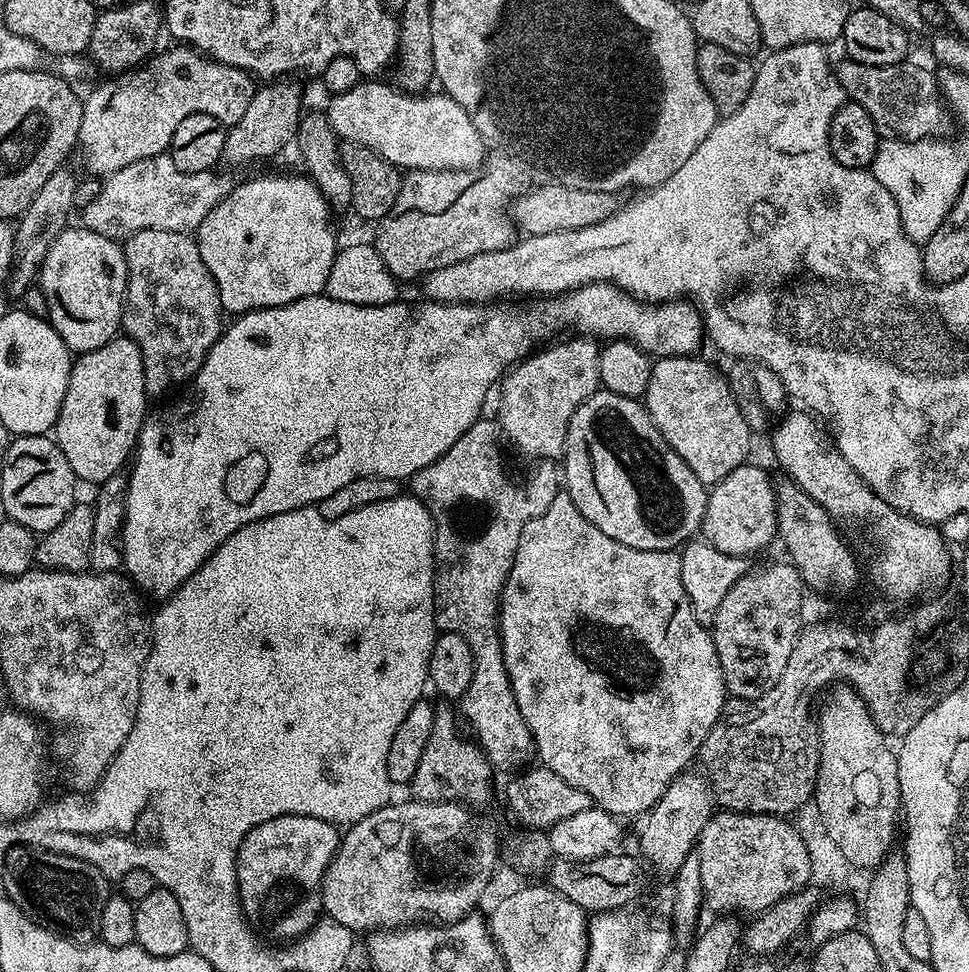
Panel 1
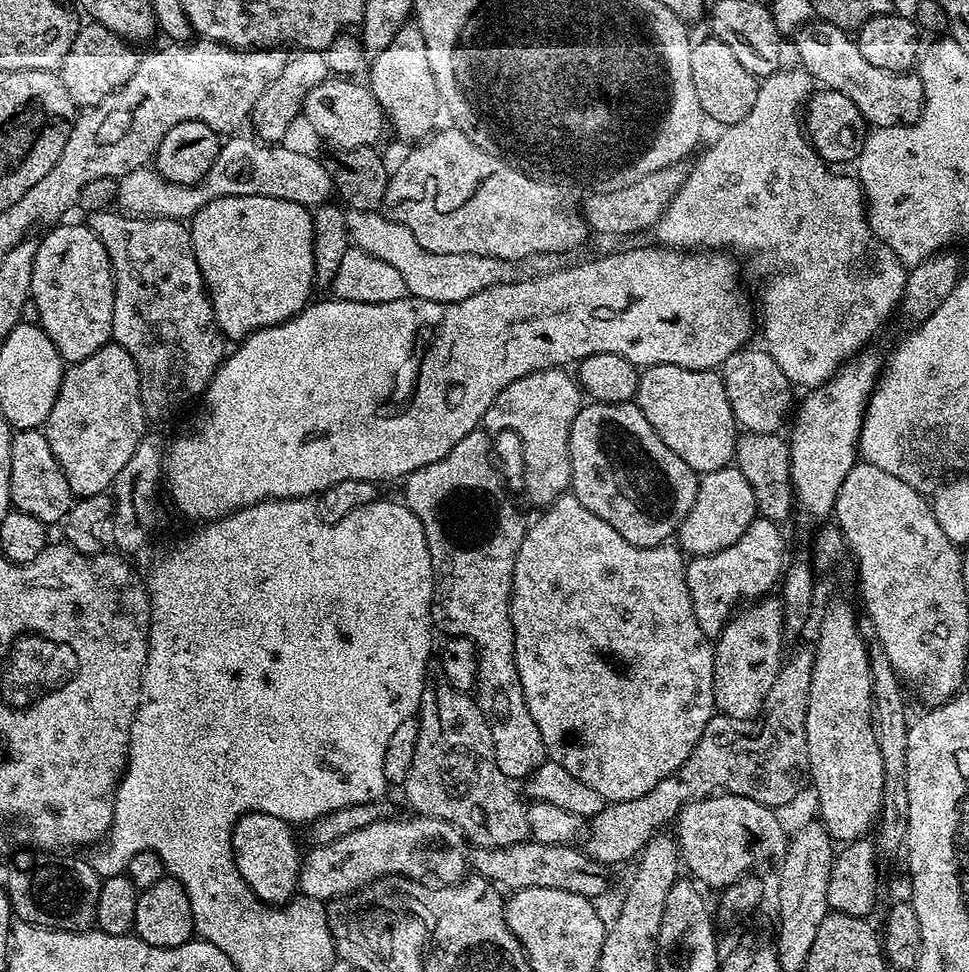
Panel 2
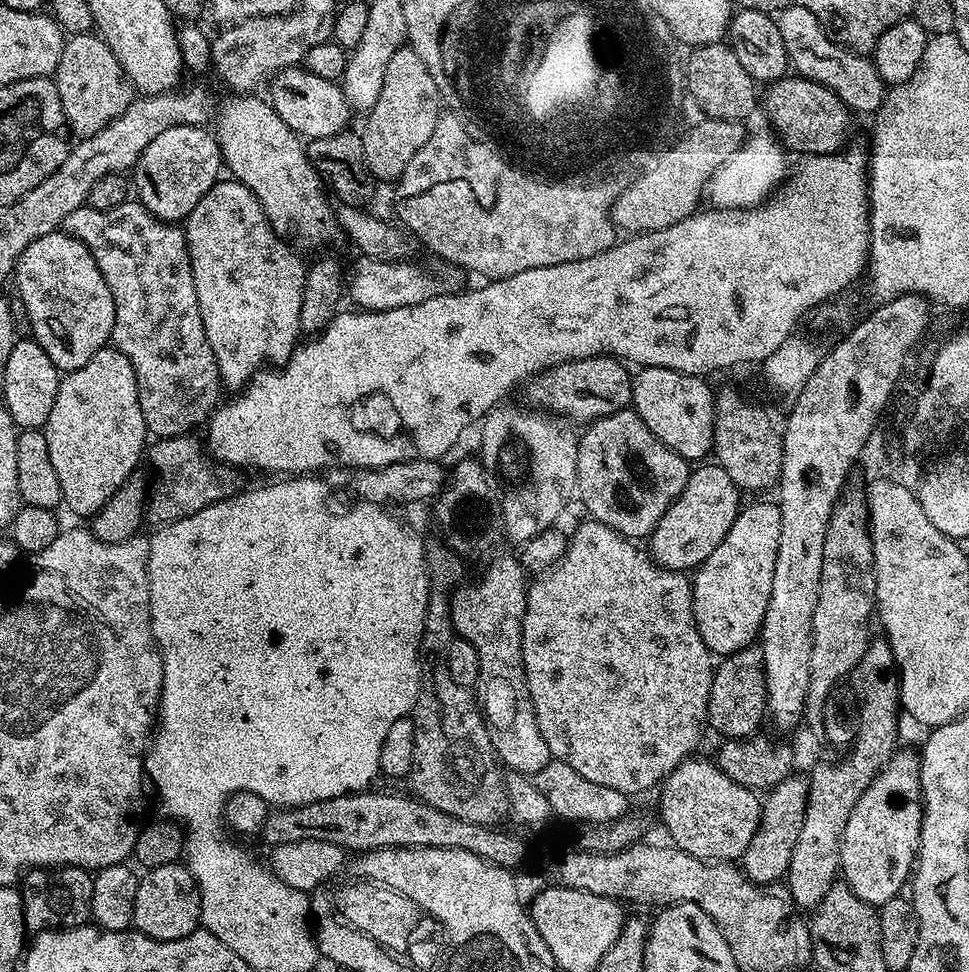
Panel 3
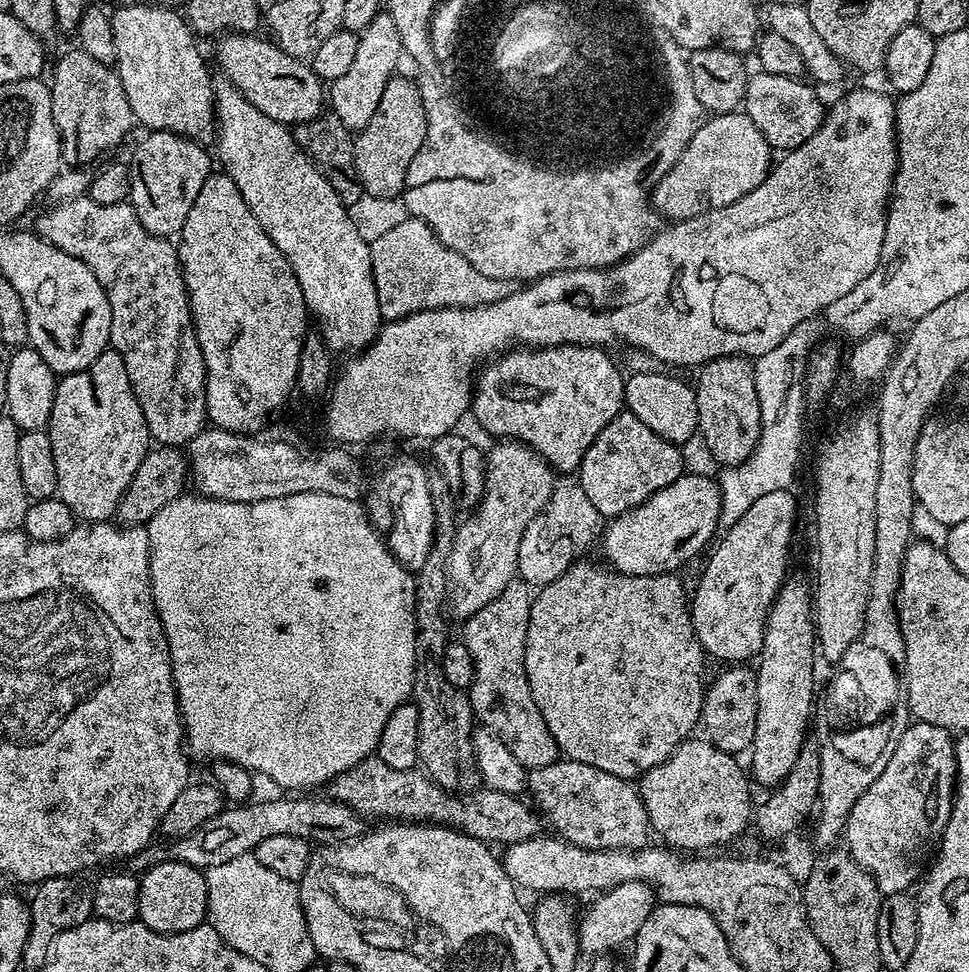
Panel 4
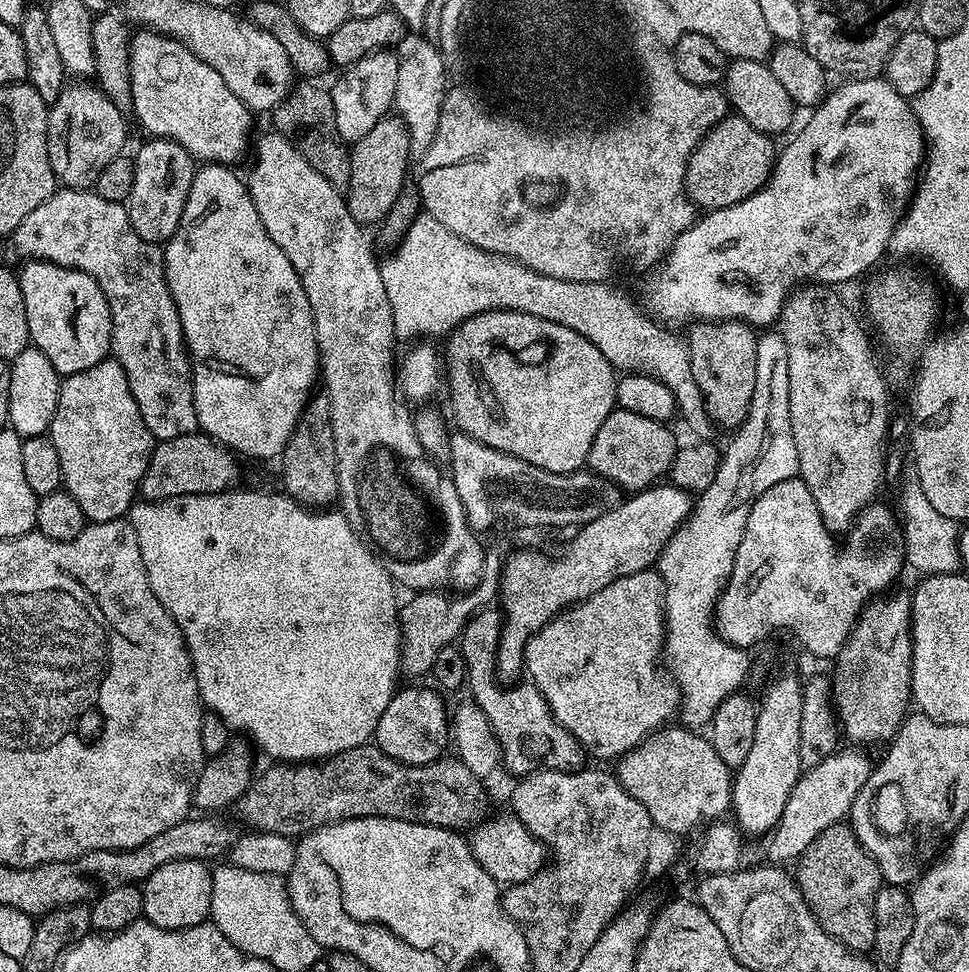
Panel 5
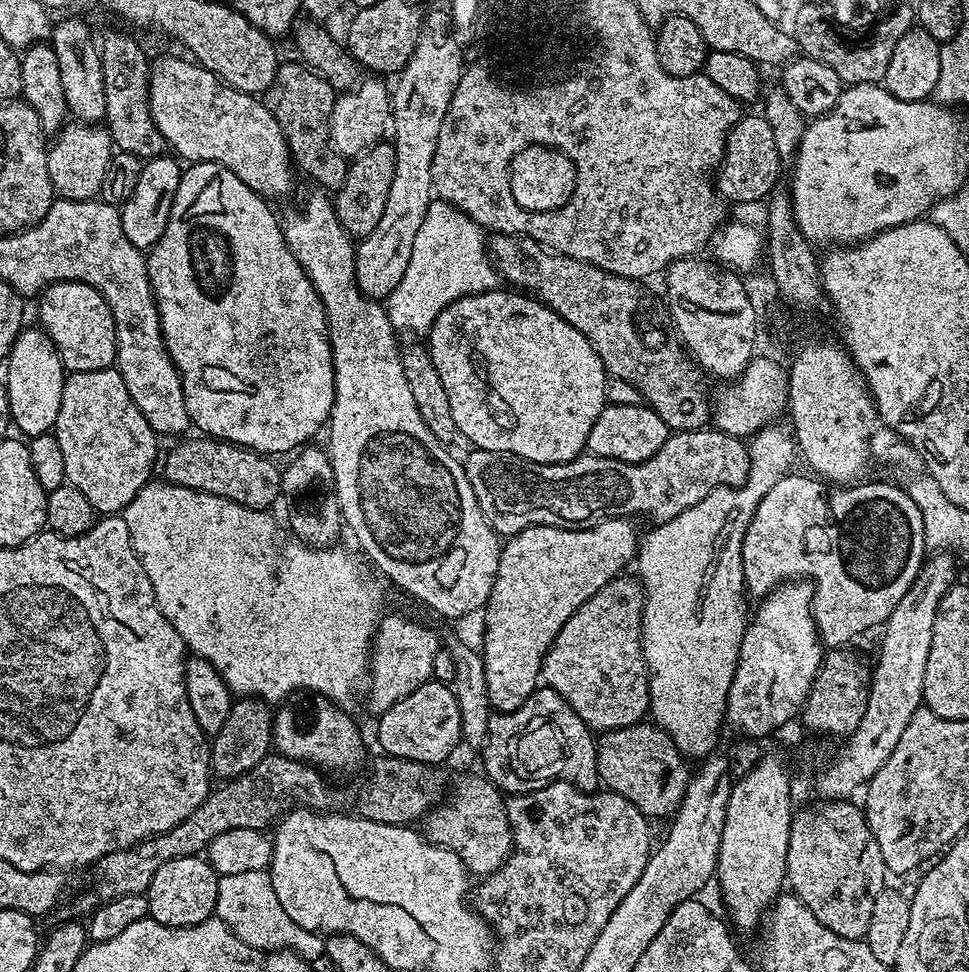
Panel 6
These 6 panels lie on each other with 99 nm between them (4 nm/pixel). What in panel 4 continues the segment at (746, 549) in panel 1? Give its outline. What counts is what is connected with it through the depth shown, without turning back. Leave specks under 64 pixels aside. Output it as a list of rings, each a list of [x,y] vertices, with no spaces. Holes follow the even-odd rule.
[[[682,474],[670,486],[658,490],[646,502],[637,508],[623,512],[621,516],[607,521],[608,529],[604,532],[604,556],[611,567],[622,576],[662,576],[675,573],[686,560],[698,555],[708,543],[713,543],[712,535],[720,523],[720,486],[708,476],[688,476]]]

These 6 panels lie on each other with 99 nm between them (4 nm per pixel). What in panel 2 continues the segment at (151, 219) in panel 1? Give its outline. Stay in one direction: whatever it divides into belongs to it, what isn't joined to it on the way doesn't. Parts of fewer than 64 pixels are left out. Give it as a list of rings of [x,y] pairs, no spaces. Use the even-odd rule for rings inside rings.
[[[232,134],[221,143],[214,166],[196,184],[175,184],[163,180],[155,167],[145,166],[127,172],[118,180],[118,204],[125,213],[145,218],[191,221],[206,202],[227,196],[269,196],[298,202],[309,210],[333,199],[334,185],[325,161],[299,152],[296,148],[284,148],[265,144],[255,135]]]

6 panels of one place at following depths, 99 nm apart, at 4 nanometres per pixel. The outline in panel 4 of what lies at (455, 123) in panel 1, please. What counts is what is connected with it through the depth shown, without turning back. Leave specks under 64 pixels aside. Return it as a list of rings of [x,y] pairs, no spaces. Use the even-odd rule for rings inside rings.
[[[232,32],[224,38],[216,52],[224,71],[221,73],[262,114],[289,126],[305,124],[321,115],[320,107],[326,104],[325,85],[301,57],[286,54],[279,44],[268,38],[263,40],[260,34]]]

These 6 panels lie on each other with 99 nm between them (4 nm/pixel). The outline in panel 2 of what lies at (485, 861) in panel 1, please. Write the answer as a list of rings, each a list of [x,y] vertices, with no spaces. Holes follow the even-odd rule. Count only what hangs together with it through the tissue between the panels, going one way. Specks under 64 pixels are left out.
[[[408,814],[405,820],[388,819],[375,820],[362,830],[354,830],[354,834],[346,834],[346,838],[309,847],[300,865],[299,891],[312,900],[332,902],[359,893],[363,884],[371,885],[373,880],[385,876],[403,876],[421,882],[433,876],[436,879],[433,881],[444,886],[465,879],[470,868],[470,844],[459,828],[419,814]]]

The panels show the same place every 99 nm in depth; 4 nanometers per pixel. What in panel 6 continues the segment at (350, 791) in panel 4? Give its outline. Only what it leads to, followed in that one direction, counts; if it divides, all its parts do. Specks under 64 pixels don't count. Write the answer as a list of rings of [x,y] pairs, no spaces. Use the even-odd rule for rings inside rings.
[[[380,754],[377,757],[372,769],[361,778],[356,793],[344,793],[331,788],[324,781],[326,776],[321,769],[289,756],[266,755],[246,774],[216,786],[220,788],[213,787],[202,806],[198,806],[194,814],[182,818],[178,826],[152,836],[132,848],[123,848],[114,854],[106,854],[101,860],[96,861],[96,885],[92,888],[93,893],[82,893],[76,904],[84,914],[88,914],[96,907],[98,901],[113,900],[115,896],[122,894],[147,893],[154,874],[158,874],[158,866],[166,866],[166,862],[174,858],[201,855],[208,844],[217,838],[218,834],[226,833],[226,830],[246,827],[267,829],[294,808],[340,810],[345,804],[348,807],[345,809],[351,810],[363,819],[408,826],[427,816],[441,803],[439,767],[387,754]]]

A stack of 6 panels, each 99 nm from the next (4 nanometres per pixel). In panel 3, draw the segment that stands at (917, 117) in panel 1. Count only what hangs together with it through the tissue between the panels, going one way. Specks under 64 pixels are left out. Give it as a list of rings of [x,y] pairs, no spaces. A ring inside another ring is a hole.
[[[794,2],[788,8],[781,8],[775,21],[786,46],[789,65],[799,75],[834,90],[834,94],[838,94],[838,98],[842,98],[844,105],[853,113],[879,112],[886,85],[867,55],[851,52],[843,44],[837,44],[803,3]]]

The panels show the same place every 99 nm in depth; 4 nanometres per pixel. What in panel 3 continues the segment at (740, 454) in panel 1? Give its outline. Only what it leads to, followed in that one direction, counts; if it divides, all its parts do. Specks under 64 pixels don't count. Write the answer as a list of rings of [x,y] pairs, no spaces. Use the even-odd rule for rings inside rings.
[[[641,367],[637,372],[640,373],[632,376],[632,411],[650,426],[654,438],[670,446],[670,450],[677,452],[683,460],[703,461],[707,457],[704,455],[712,452],[716,417],[716,398],[709,381],[702,376],[682,374],[669,368]]]

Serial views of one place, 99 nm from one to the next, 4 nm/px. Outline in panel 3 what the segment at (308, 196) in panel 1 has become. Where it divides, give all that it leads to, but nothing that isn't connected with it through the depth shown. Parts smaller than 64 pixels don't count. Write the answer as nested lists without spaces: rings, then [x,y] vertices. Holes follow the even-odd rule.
[[[231,178],[221,179],[206,193],[202,202],[194,206],[186,221],[186,235],[190,266],[194,274],[194,290],[198,294],[206,338],[218,362],[220,383],[225,389],[243,389],[254,373],[265,366],[283,366],[298,347],[302,336],[300,311],[305,261],[300,261],[299,254],[284,241],[287,239],[283,235],[272,231],[252,191],[245,184]]]

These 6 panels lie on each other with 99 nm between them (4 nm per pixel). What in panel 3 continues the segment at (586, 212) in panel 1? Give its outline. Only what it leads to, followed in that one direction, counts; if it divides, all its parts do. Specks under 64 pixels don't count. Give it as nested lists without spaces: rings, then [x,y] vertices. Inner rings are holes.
[[[707,118],[701,121],[673,148],[666,149],[657,160],[655,157],[639,179],[634,180],[617,200],[611,201],[612,223],[621,233],[639,234],[662,230],[666,226],[674,226],[674,222],[682,222],[701,207],[702,193],[709,178],[724,165],[730,154],[744,145],[746,139],[743,123]]]

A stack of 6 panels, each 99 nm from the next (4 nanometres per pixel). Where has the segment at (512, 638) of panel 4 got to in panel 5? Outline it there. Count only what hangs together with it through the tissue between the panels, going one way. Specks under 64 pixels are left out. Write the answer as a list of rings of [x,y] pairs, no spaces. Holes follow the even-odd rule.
[[[492,610],[477,611],[461,632],[458,641],[462,654],[466,658],[467,687],[472,688],[471,699],[475,700],[478,706],[482,706],[482,710],[486,710],[486,718],[490,718],[490,726],[494,726],[496,734],[502,734],[502,738],[506,738],[508,742],[514,742],[518,736],[524,736],[524,732],[538,732],[538,728],[540,732],[556,732],[556,738],[558,738],[556,752],[564,760],[564,770],[579,769],[580,755],[582,755],[580,743],[554,719],[552,711],[548,709],[548,704],[544,700],[544,695],[536,689],[536,685],[525,682],[525,684],[505,686],[498,679],[496,651],[500,646],[500,632],[504,628],[504,622],[499,611],[488,611]]]

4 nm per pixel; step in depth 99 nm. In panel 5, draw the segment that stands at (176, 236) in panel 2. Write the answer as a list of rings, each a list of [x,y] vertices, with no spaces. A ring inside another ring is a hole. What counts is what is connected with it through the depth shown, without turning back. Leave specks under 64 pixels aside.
[[[61,187],[42,206],[34,206],[10,237],[10,243],[28,260],[45,260],[58,266],[90,274],[106,294],[112,315],[114,359],[122,366],[130,394],[138,402],[142,422],[157,441],[182,438],[182,434],[197,431],[194,394],[192,393],[192,362],[184,346],[184,331],[168,289],[164,273],[164,250],[159,244],[138,238],[130,226],[128,209],[118,202],[106,202],[94,190]]]

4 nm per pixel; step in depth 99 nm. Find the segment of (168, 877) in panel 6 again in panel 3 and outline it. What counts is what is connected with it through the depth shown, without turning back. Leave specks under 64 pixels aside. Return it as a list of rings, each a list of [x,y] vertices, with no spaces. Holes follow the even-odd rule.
[[[180,862],[167,864],[147,869],[143,875],[139,877],[134,894],[132,923],[135,931],[155,940],[173,940],[186,938],[186,934],[201,927],[200,891],[187,866]]]

